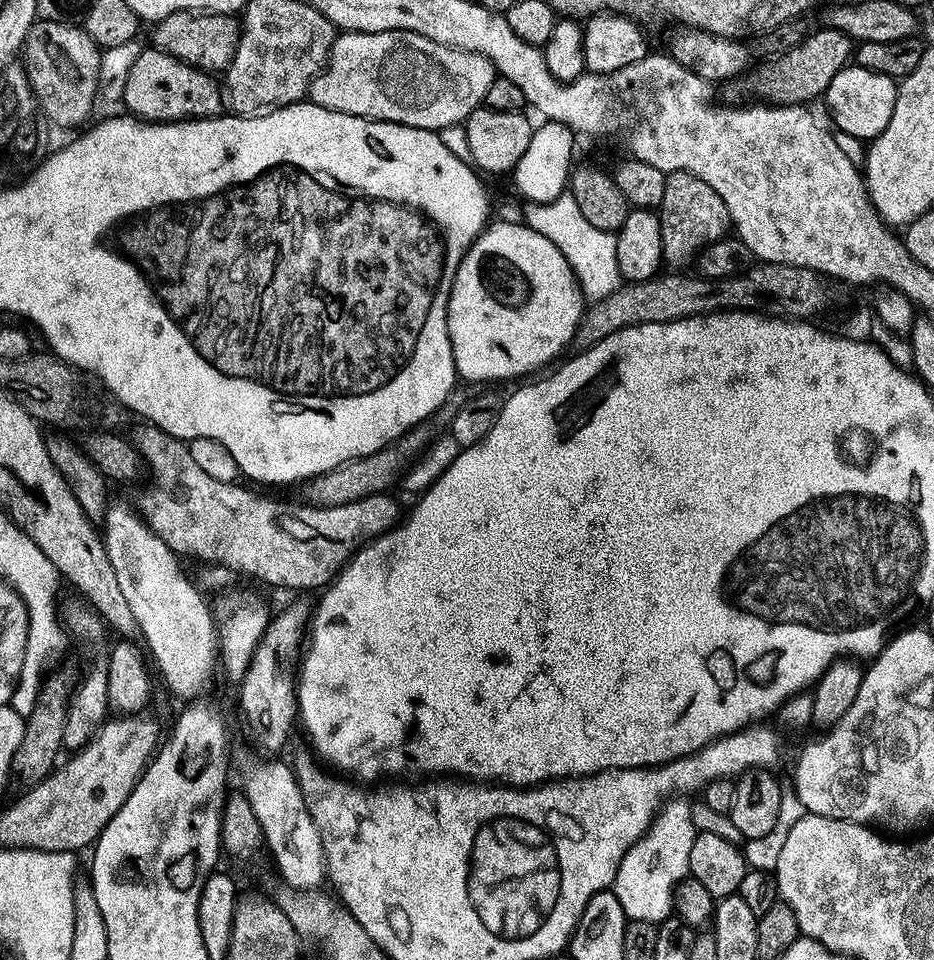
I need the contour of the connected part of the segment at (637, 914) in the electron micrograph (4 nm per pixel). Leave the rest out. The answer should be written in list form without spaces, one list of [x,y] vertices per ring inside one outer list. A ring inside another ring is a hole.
[[[673,798],[656,813],[643,838],[622,858],[618,866],[614,891],[629,920],[657,925],[672,911],[672,892],[676,883],[689,875],[690,846],[694,846],[697,830],[690,822],[692,804],[684,798]]]

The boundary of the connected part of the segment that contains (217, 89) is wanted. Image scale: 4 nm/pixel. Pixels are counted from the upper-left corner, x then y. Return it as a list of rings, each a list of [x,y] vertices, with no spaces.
[[[148,46],[148,49],[145,52],[140,52],[137,54],[136,57],[132,60],[132,65],[128,68],[128,73],[124,76],[124,104],[129,113],[131,115],[146,120],[149,122],[179,122],[181,120],[206,120],[214,116],[221,115],[225,111],[226,108],[226,96],[225,93],[222,91],[222,84],[220,84],[215,75],[210,72],[203,72],[201,68],[195,68],[194,66],[190,66],[186,62],[182,62],[178,58],[174,58],[170,54],[166,54],[161,48],[155,46]]]

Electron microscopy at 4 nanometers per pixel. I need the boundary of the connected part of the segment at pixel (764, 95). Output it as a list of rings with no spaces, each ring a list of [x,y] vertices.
[[[821,26],[813,36],[805,38],[801,44],[793,46],[789,52],[781,54],[777,60],[764,64],[761,68],[753,67],[747,73],[748,88],[753,97],[772,106],[782,104],[807,105],[815,96],[823,97],[828,91],[830,82],[834,82],[834,74],[849,67],[854,41],[842,30],[834,30]]]

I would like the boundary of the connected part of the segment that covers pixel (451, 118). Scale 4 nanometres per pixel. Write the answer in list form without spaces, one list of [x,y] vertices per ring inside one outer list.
[[[340,32],[332,43],[328,63],[308,87],[307,99],[331,112],[361,116],[364,120],[384,120],[387,124],[441,130],[451,124],[463,125],[470,113],[483,105],[486,90],[490,90],[490,82],[497,75],[492,63],[482,54],[430,42],[430,38],[422,38],[417,32]]]

